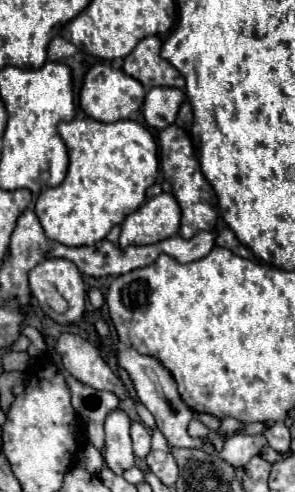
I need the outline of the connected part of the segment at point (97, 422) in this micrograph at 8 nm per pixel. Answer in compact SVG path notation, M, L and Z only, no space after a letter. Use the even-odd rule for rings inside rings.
M65 372L65 382L71 392L71 406L79 414L83 426L87 428L91 444L97 450L103 450L103 446L105 446L103 422L105 422L105 416L119 406L119 398L113 392L95 390L91 386L75 380L67 372Z

